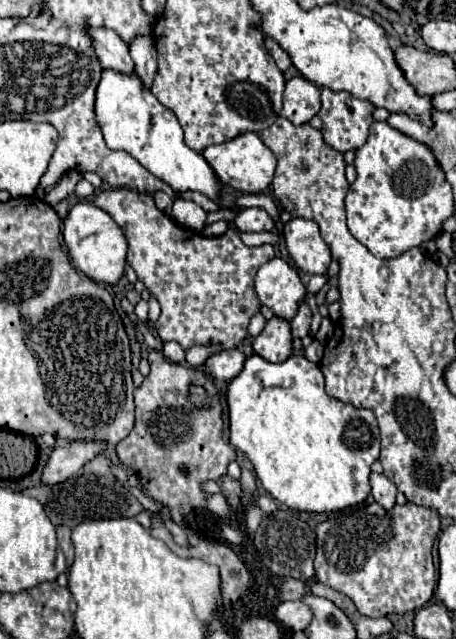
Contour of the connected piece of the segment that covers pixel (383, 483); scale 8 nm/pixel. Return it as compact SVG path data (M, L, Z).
M372 473L370 485L372 485L372 497L376 503L380 503L384 509L392 509L396 505L398 489L388 477L384 477L380 473Z

